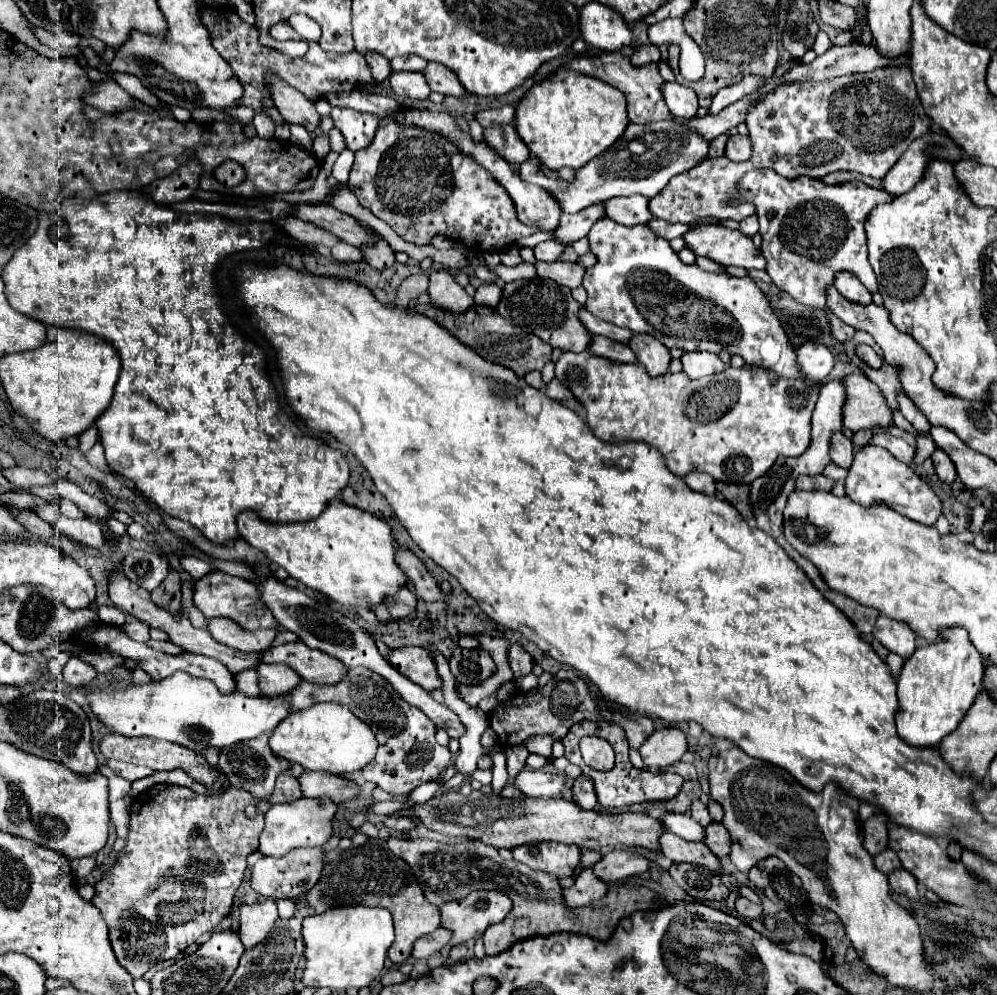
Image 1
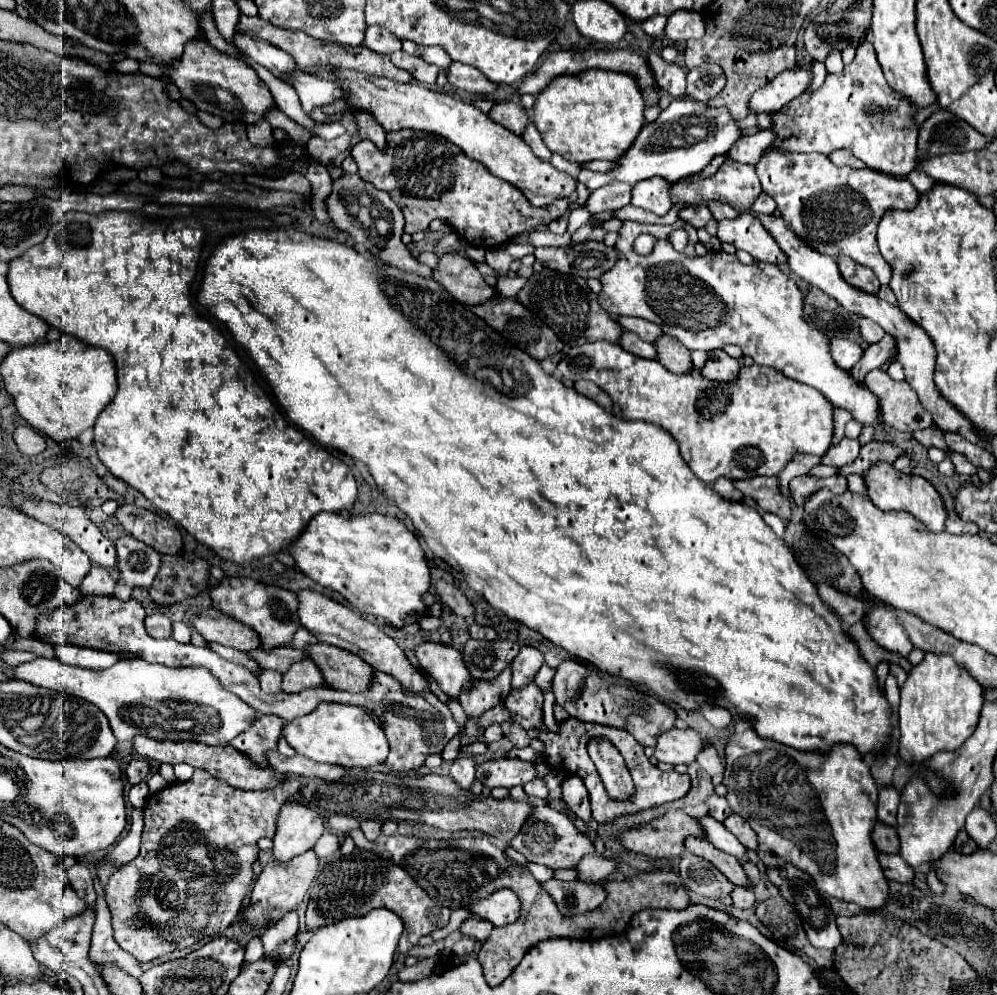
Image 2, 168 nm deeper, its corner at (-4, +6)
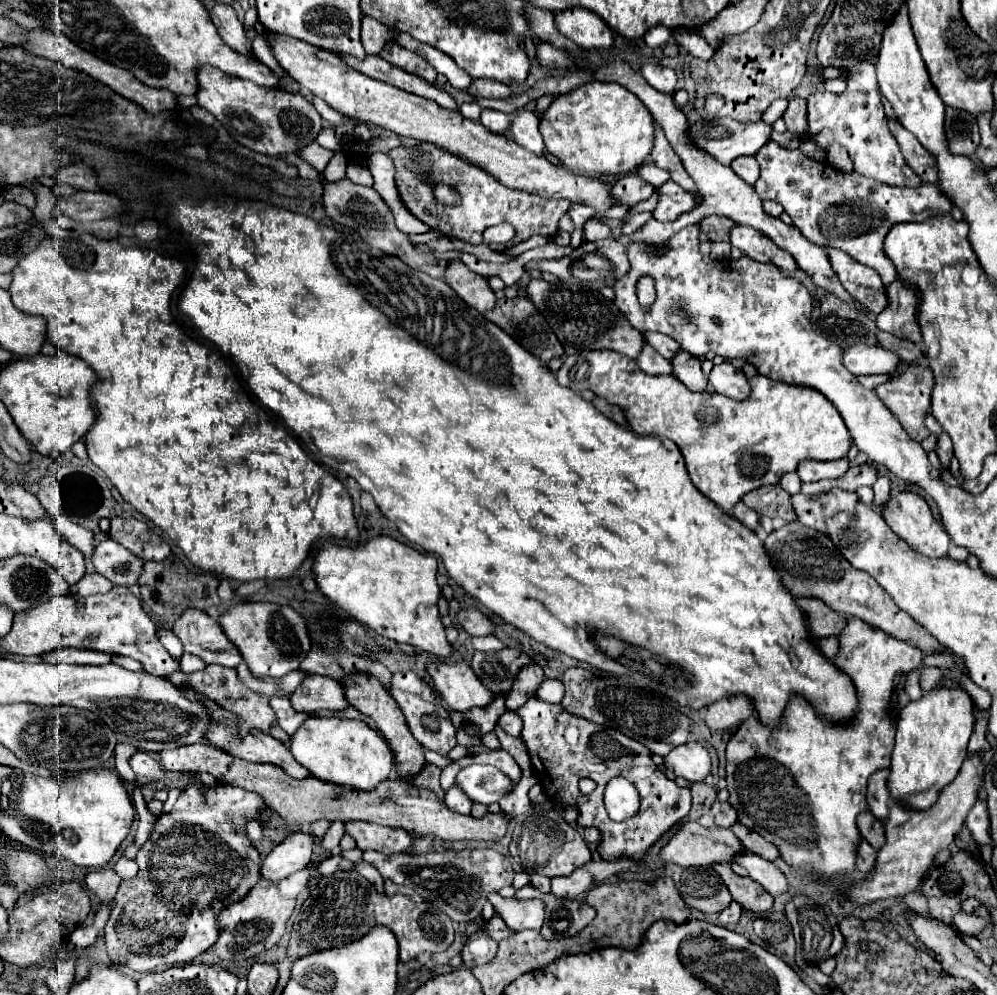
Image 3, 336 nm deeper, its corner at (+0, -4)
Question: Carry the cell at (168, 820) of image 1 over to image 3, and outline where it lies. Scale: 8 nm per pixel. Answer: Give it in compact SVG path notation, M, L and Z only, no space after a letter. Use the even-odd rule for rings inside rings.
M227 783L207 793L189 785L179 795L173 811L157 819L155 831L139 849L135 857L139 873L119 885L115 909L105 923L105 943L113 963L127 965L135 957L171 951L171 967L179 967L191 963L217 941L215 917L219 911L227 903L243 899L261 877L261 857L247 835L233 831L233 817L259 817L261 805L259 795ZM181 895L195 895L195 899L185 905L179 901ZM143 939L153 943L147 945Z

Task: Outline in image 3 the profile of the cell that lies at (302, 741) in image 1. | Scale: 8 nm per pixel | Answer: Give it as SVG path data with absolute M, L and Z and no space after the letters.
M305 719L305 723L291 737L291 751L295 759L303 767L307 767L317 779L361 791L375 789L391 775L393 769L393 753L387 741L365 721L357 719Z

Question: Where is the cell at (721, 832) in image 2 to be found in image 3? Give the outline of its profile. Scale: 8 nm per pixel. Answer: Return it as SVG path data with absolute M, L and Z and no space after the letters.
M745 851L743 855L739 855L735 859L735 863L745 867L749 871L749 877L755 879L757 883L761 883L773 897L779 897L789 889L787 877L771 861L765 861L751 851Z

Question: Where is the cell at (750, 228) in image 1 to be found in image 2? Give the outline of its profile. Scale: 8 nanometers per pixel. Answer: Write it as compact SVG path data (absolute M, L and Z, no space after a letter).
M761 193L751 209L753 209L753 213L759 213L759 215L771 215L777 209L777 205L767 193Z

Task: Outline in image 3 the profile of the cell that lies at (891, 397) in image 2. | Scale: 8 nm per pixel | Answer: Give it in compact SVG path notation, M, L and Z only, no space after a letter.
M907 365L907 371L889 379L887 383L877 387L879 399L887 405L887 409L899 419L907 435L915 441L923 441L929 435L929 429L925 427L925 417L929 413L929 399L931 399L931 389L933 389L933 375L929 367L921 365Z

